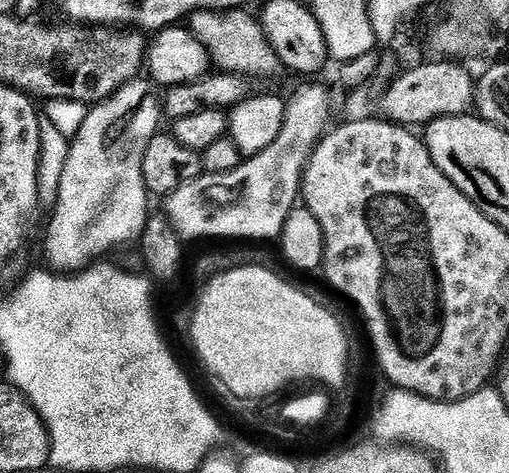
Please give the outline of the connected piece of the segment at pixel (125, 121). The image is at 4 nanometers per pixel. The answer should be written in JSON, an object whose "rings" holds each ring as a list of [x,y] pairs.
{"rings":[[[121,87],[111,98],[95,103],[70,144],[58,201],[46,228],[49,267],[59,273],[81,273],[97,261],[97,256],[141,237],[148,219],[142,163],[148,142],[160,132],[160,100],[132,87]]]}

